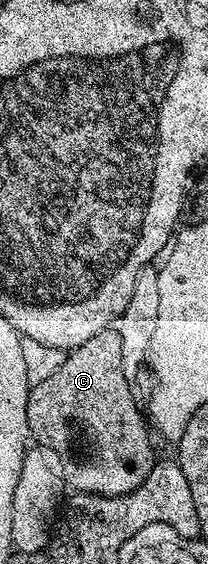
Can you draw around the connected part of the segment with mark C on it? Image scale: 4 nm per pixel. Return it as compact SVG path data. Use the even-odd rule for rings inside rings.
M115 327L102 330L94 334L90 342L82 342L82 346L71 349L51 378L31 385L26 406L28 431L37 445L51 448L61 458L69 489L97 497L124 496L142 486L158 463L158 457L152 453L152 440L148 437L149 421L141 405L140 408L136 405L132 388L122 366L122 338Z

